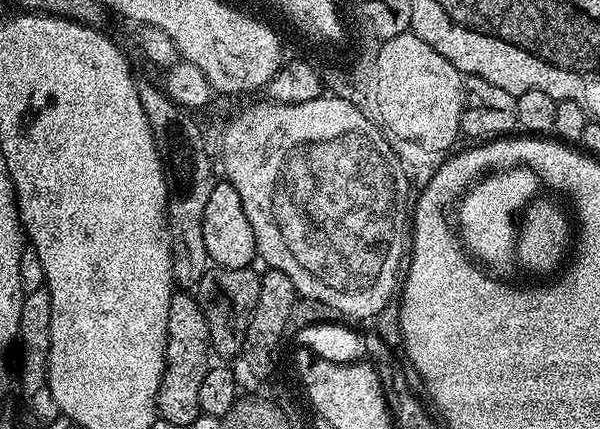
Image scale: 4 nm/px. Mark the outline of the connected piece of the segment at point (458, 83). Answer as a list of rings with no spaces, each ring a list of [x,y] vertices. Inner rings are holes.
[[[411,30],[398,34],[394,38],[383,41],[379,45],[378,68],[380,70],[380,109],[388,124],[396,129],[396,134],[411,137],[428,148],[439,148],[447,153],[456,139],[461,139],[460,119],[464,105],[464,76],[434,50],[434,46],[426,46],[422,38],[418,38]]]

